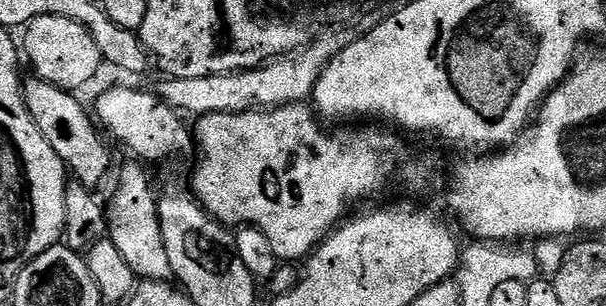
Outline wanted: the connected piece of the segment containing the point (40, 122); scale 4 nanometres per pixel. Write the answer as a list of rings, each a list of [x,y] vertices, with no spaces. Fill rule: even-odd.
[[[36,75],[24,78],[21,94],[27,103],[31,119],[35,119],[35,127],[43,131],[43,139],[47,139],[47,143],[51,143],[51,148],[55,150],[55,155],[63,159],[66,170],[89,190],[96,190],[96,185],[109,173],[109,149],[105,146],[106,138],[99,132],[90,112],[88,115],[84,107],[73,98],[76,96],[70,90],[55,87]]]

